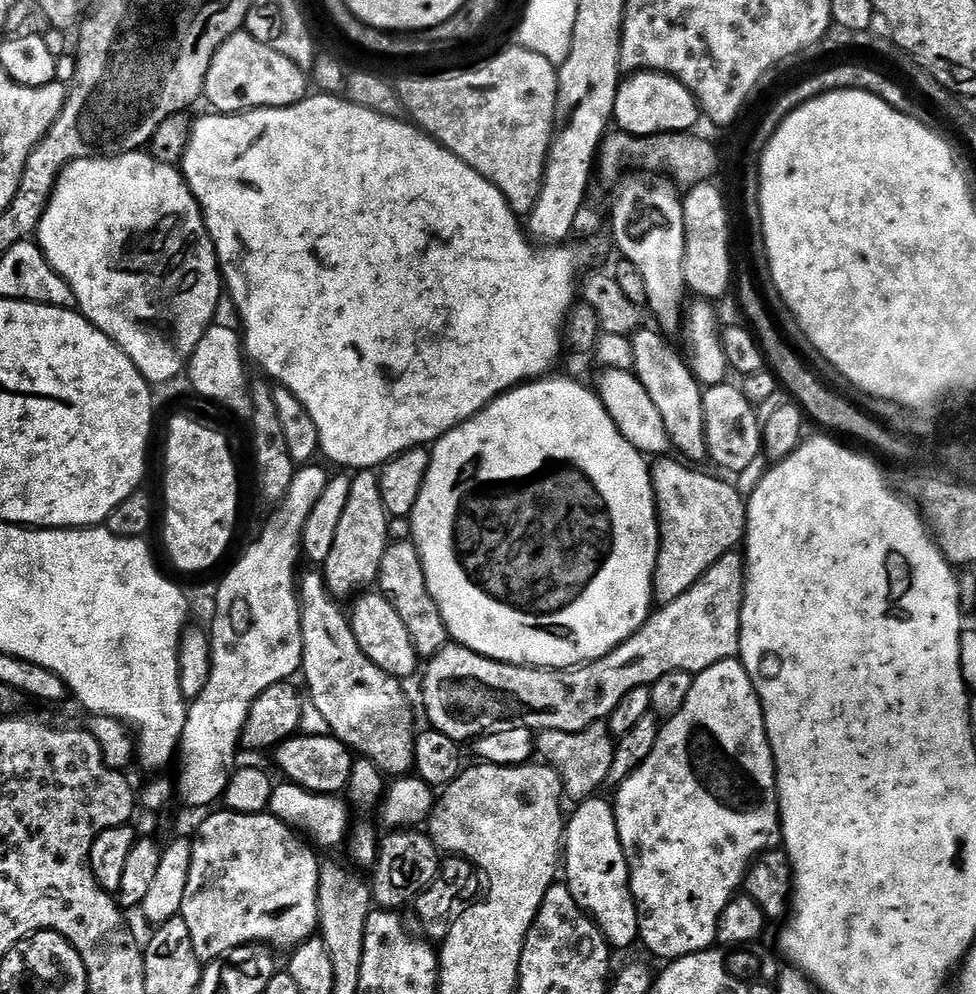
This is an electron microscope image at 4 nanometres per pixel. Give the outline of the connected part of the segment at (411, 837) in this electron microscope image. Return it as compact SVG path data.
M392 830L387 833L389 836L385 840L381 839L378 844L378 851L375 853L376 869L372 872L370 887L372 889L372 899L381 909L400 910L403 904L411 905L420 893L430 886L430 882L436 877L436 871L440 868L442 859L436 843L432 837L424 830Z

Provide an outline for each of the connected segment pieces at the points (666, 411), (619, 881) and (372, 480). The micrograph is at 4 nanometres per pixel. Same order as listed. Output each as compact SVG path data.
M641 326L630 336L632 342L632 364L637 378L646 386L655 409L662 416L662 426L666 428L669 445L677 448L689 465L704 466L709 463L708 443L704 433L704 388L702 387L687 359L679 351L671 348L669 341L655 327Z
M606 799L579 801L567 817L562 845L562 876L581 912L599 928L613 949L628 948L638 940L636 902L628 888L628 863L618 838L612 805Z
M372 470L357 471L352 476L350 498L346 498L346 510L342 510L342 518L338 521L334 544L330 546L330 554L322 565L324 584L333 598L355 597L377 583L380 563L390 543L389 519L389 514L381 501L380 480L377 473Z

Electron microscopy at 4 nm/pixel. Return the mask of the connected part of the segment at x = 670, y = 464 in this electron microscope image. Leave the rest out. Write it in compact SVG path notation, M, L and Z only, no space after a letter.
M656 458L651 461L650 473L652 475L652 492L656 496L656 521L660 526L660 549L656 558L656 569L654 570L654 578L652 579L652 598L657 605L669 604L674 602L674 598L678 598L678 594L686 594L686 590L690 590L690 586L694 586L694 582L698 582L698 578L710 570L710 566L714 566L714 562L718 562L718 558L722 558L727 552L733 551L737 544L744 539L744 515L746 512L746 500L740 492L732 484L727 484L724 480L719 480L716 476L704 472L708 470L697 470L695 467L689 466L687 463L681 462L679 459L668 460L669 458Z

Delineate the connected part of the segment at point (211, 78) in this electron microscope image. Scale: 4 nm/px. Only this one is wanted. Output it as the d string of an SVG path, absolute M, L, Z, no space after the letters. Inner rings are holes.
M247 30L234 33L214 54L210 62L210 70L206 74L204 83L203 99L208 100L209 109L215 110L220 114L231 114L234 112L249 112L255 108L285 108L294 106L298 101L305 99L310 92L310 76L305 69L300 68L286 54L278 54L270 46L258 42Z

